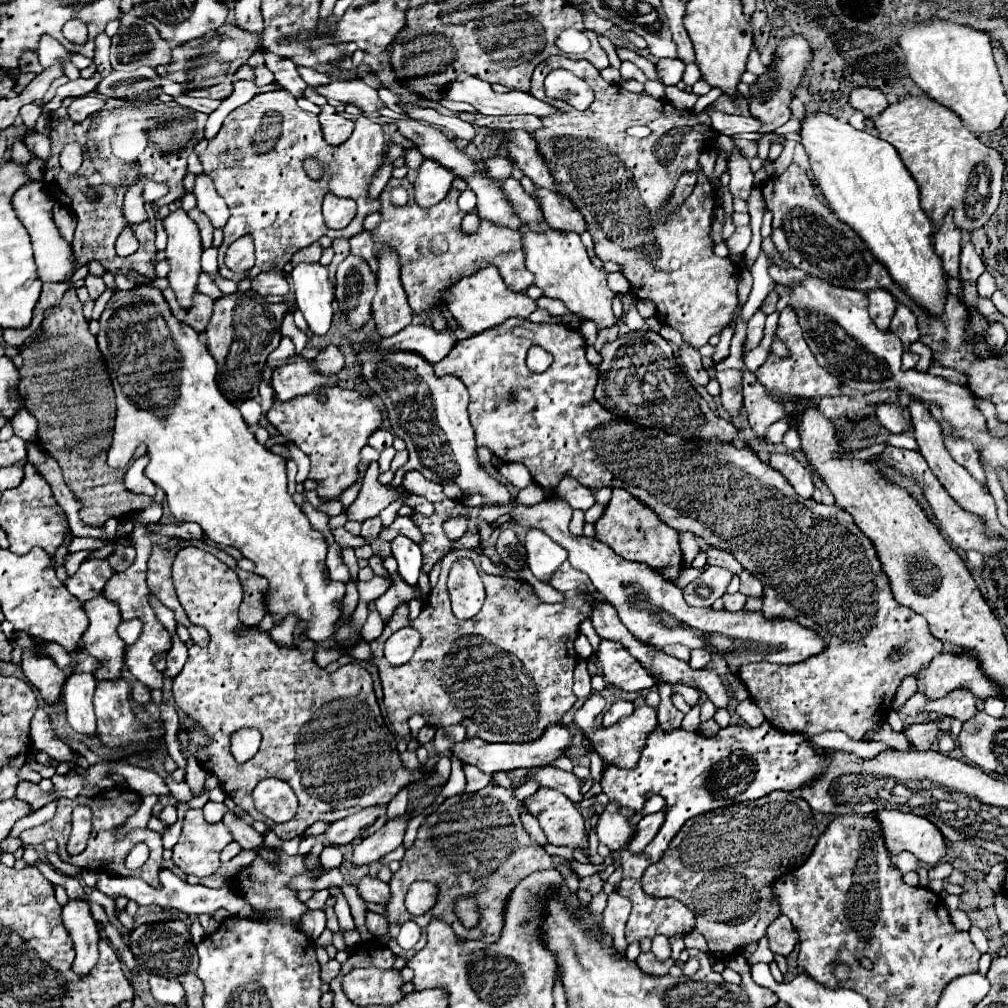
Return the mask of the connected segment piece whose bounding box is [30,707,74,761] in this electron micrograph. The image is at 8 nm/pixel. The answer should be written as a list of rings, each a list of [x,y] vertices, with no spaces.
[[[40,707],[36,709],[30,723],[30,747],[48,753],[56,761],[74,761],[70,747],[62,739],[58,739],[52,719]]]

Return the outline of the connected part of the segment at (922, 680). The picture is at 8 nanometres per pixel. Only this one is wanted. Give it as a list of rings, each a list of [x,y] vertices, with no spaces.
[[[940,653],[932,659],[930,667],[924,669],[918,677],[918,691],[922,691],[930,699],[944,697],[948,691],[958,687],[968,687],[974,697],[998,697],[1000,689],[984,677],[980,665],[970,655],[954,655],[954,653]]]

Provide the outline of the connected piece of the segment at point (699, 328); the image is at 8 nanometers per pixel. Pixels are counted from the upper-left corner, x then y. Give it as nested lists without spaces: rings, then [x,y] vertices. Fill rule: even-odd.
[[[564,55],[548,57],[536,67],[530,93],[560,111],[560,115],[542,119],[542,129],[534,133],[534,139],[552,175],[560,183],[558,193],[570,197],[574,205],[582,209],[594,239],[596,255],[602,261],[616,261],[622,267],[622,275],[630,281],[632,293],[638,299],[656,303],[658,321],[678,329],[692,347],[700,349],[706,345],[714,333],[722,331],[732,321],[732,313],[738,305],[738,267],[728,257],[720,259],[714,255],[714,243],[710,243],[708,235],[714,215],[714,189],[710,181],[706,181],[704,187],[696,187],[694,209],[690,211],[686,207],[674,213],[668,223],[656,217],[656,209],[672,193],[678,169],[680,173],[686,169],[700,171],[696,157],[700,155],[700,143],[712,137],[708,109],[722,109],[724,113],[748,117],[746,97],[740,93],[734,97],[726,93],[720,95],[704,111],[690,111],[694,125],[688,127],[688,109],[676,109],[666,99],[654,99],[646,91],[630,93],[616,83],[606,83],[590,61],[574,61]],[[558,67],[572,67],[572,73],[590,85],[594,101],[588,109],[576,111],[564,99],[546,95],[544,77]],[[632,125],[648,127],[650,135],[644,139],[630,139],[628,127]],[[654,151],[662,153],[662,161],[658,161]]]

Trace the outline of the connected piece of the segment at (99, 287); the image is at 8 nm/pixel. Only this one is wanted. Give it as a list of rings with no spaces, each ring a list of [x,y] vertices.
[[[88,275],[88,277],[86,277],[86,287],[88,287],[92,299],[98,299],[100,293],[106,289],[102,277],[96,277],[96,275]]]

